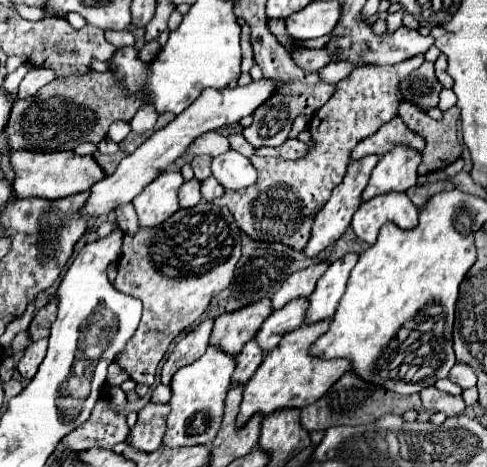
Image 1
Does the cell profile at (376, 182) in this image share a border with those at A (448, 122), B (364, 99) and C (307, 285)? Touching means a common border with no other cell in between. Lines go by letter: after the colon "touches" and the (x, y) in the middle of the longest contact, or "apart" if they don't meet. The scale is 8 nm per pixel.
A: touches (419, 163)
B: apart
C: apart

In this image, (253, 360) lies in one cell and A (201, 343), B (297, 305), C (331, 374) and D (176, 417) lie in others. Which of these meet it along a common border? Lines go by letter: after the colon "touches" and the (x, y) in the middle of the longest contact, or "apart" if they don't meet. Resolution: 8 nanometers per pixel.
A: apart
B: touches (258, 346)
C: touches (256, 369)
D: touches (232, 372)

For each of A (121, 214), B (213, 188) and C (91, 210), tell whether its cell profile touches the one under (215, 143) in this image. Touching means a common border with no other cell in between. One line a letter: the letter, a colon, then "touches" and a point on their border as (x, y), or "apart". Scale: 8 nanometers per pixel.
A: apart
B: apart
C: touches (195, 139)

